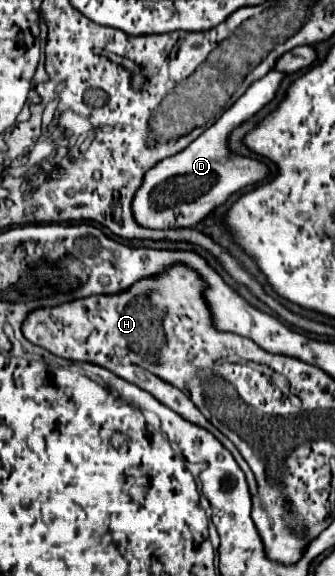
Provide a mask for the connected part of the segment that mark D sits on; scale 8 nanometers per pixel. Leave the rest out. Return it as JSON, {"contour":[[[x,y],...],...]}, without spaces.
{"contour":[[[269,72],[261,80],[253,82],[249,90],[223,112],[223,116],[207,128],[197,140],[193,140],[183,152],[169,156],[155,164],[143,178],[141,188],[133,196],[133,218],[143,228],[165,230],[165,228],[187,228],[203,220],[213,208],[221,206],[233,192],[255,184],[267,176],[267,166],[251,158],[233,158],[227,160],[227,136],[241,122],[257,114],[265,104],[275,98],[279,82],[283,80],[281,72]]]}

